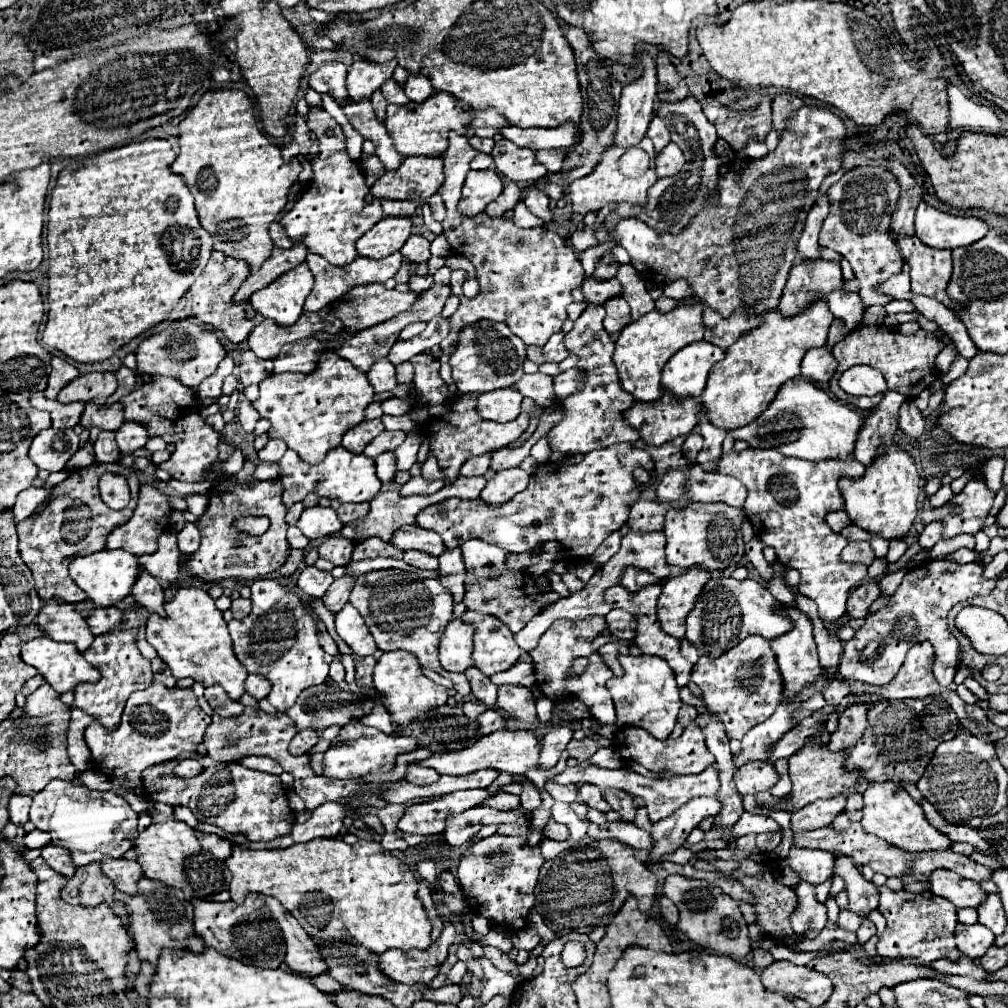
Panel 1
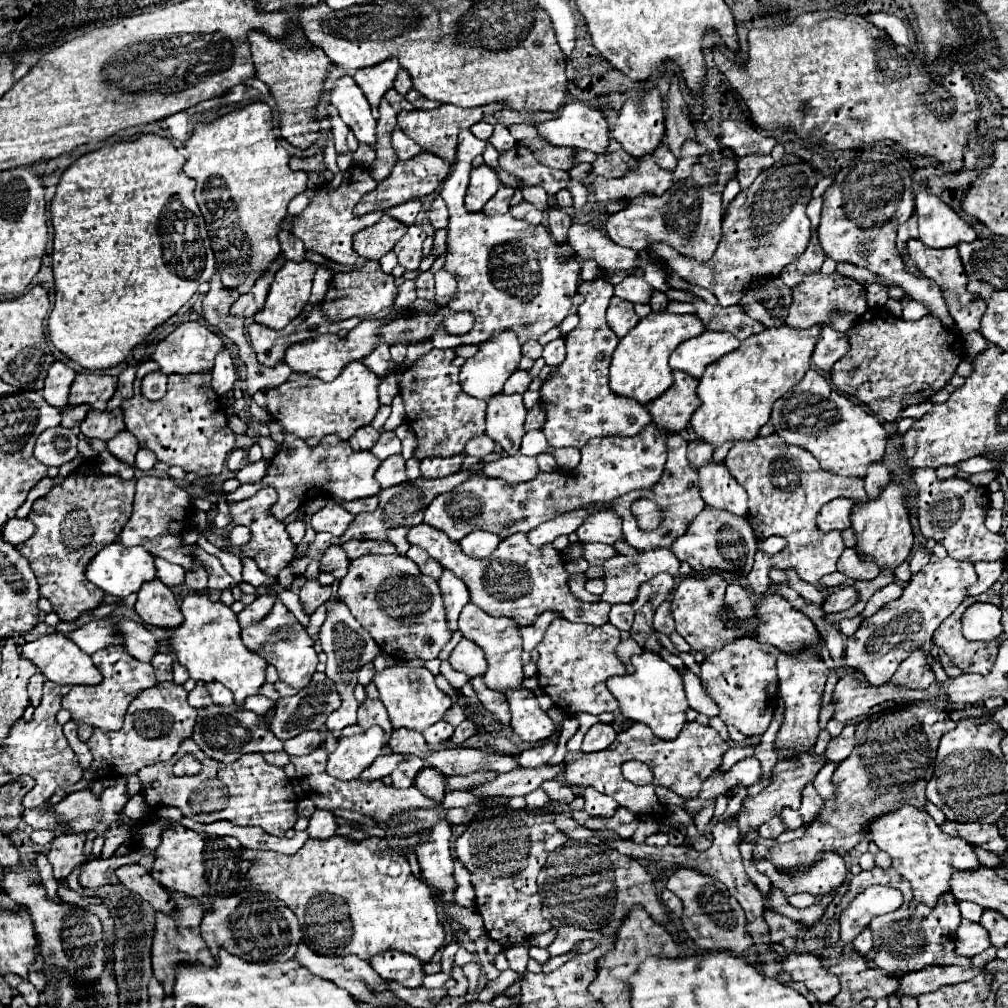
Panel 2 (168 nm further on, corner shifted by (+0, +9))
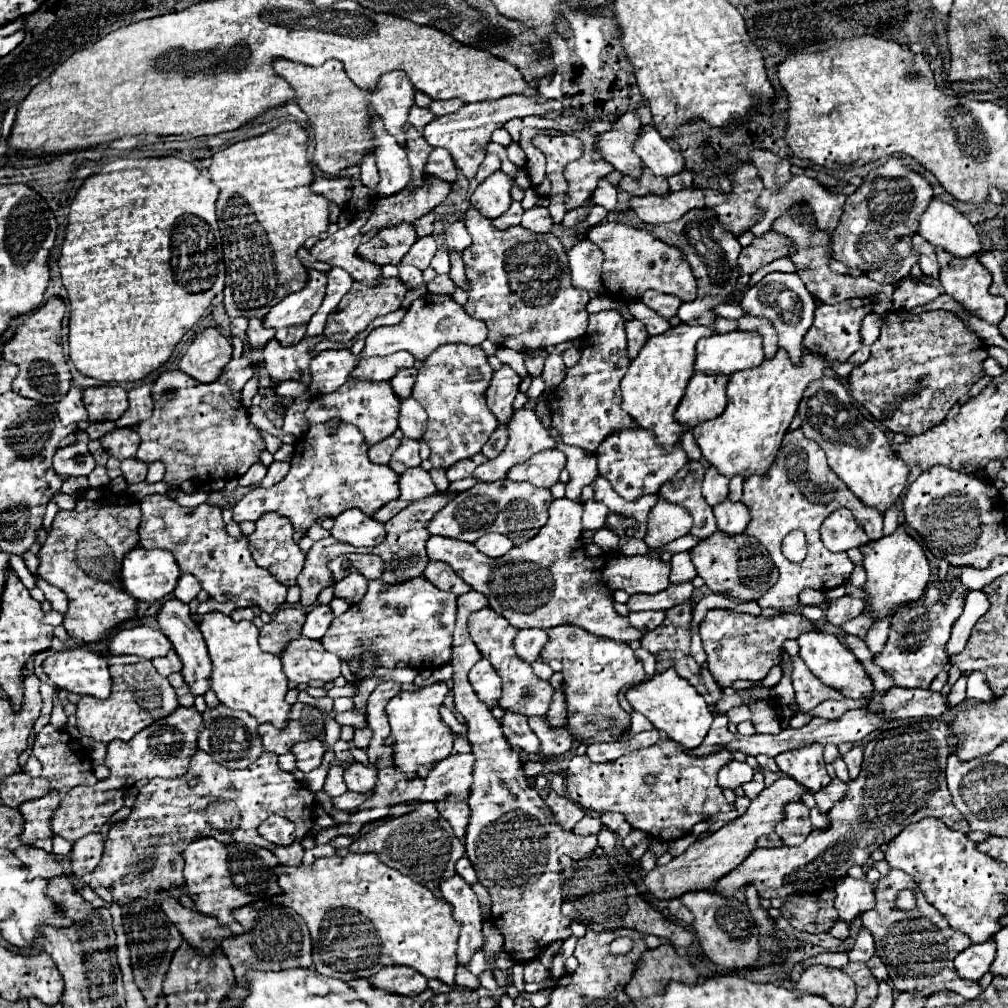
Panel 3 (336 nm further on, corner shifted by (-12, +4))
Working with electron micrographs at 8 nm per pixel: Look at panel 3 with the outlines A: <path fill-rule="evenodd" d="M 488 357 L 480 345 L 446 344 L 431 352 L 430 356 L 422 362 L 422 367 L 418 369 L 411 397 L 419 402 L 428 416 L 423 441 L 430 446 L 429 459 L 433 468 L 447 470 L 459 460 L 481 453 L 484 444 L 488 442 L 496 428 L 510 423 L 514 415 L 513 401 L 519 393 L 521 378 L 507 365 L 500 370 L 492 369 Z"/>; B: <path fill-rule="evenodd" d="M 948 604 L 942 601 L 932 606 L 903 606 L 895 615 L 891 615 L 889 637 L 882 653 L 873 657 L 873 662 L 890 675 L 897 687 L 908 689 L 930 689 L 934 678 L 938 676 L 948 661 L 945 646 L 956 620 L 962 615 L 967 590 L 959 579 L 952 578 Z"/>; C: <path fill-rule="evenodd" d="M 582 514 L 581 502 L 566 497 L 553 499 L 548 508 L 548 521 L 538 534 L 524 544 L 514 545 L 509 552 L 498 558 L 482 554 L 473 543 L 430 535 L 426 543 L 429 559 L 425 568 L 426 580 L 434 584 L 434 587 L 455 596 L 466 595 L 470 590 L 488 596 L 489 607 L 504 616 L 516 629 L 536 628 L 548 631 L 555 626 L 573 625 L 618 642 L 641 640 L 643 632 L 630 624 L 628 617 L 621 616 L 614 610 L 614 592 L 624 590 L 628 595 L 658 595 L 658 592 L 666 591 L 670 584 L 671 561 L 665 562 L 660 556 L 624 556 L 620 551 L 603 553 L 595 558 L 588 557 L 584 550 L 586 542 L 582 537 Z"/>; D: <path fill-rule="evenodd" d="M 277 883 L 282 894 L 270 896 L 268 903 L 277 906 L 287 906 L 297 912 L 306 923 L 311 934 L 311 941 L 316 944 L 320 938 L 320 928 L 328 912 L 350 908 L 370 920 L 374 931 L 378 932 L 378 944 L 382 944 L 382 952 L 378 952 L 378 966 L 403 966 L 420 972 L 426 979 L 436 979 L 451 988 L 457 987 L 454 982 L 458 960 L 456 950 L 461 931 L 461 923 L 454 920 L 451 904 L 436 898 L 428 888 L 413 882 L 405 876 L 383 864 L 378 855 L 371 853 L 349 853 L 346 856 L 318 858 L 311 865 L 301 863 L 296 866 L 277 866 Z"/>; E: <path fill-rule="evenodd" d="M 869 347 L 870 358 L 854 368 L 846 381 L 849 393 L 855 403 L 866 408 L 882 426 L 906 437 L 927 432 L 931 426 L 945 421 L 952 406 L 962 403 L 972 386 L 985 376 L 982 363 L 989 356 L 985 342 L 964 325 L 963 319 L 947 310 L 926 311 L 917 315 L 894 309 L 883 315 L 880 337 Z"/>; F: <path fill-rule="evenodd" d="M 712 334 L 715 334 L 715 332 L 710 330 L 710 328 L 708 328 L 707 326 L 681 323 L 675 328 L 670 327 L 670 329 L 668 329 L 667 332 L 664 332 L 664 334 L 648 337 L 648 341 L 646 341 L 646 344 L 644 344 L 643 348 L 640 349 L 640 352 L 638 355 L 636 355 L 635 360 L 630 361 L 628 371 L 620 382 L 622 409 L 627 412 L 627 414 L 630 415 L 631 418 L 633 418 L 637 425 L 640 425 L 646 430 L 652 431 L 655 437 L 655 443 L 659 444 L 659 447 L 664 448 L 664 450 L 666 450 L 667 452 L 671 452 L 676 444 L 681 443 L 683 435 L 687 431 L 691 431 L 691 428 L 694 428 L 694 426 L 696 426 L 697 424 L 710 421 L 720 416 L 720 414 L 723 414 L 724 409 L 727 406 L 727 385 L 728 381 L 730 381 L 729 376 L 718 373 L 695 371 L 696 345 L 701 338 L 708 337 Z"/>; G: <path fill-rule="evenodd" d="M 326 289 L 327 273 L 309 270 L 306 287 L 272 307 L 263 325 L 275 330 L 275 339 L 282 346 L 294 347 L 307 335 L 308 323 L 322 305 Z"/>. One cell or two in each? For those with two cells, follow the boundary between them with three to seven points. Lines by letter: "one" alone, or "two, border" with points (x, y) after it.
A: two, border (495, 370), (487, 387), (485, 400), (489, 411), (498, 425)
B: one
C: two, border (429, 561), (434, 560), (449, 565), (472, 589)
D: one
E: one
F: two, border (695, 371), (687, 382), (674, 413), (674, 417), (680, 423), (686, 424), (690, 428)
G: one

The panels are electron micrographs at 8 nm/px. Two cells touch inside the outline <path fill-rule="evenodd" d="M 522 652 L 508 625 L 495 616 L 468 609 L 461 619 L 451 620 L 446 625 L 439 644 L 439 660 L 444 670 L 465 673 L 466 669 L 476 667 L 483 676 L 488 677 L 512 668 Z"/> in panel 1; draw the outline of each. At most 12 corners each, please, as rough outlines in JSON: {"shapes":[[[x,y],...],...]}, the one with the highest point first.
{"shapes":[[[468,609],[472,659],[483,676],[504,672],[523,651],[508,625]],[[461,619],[446,625],[439,644],[444,670],[465,673],[474,627]]]}

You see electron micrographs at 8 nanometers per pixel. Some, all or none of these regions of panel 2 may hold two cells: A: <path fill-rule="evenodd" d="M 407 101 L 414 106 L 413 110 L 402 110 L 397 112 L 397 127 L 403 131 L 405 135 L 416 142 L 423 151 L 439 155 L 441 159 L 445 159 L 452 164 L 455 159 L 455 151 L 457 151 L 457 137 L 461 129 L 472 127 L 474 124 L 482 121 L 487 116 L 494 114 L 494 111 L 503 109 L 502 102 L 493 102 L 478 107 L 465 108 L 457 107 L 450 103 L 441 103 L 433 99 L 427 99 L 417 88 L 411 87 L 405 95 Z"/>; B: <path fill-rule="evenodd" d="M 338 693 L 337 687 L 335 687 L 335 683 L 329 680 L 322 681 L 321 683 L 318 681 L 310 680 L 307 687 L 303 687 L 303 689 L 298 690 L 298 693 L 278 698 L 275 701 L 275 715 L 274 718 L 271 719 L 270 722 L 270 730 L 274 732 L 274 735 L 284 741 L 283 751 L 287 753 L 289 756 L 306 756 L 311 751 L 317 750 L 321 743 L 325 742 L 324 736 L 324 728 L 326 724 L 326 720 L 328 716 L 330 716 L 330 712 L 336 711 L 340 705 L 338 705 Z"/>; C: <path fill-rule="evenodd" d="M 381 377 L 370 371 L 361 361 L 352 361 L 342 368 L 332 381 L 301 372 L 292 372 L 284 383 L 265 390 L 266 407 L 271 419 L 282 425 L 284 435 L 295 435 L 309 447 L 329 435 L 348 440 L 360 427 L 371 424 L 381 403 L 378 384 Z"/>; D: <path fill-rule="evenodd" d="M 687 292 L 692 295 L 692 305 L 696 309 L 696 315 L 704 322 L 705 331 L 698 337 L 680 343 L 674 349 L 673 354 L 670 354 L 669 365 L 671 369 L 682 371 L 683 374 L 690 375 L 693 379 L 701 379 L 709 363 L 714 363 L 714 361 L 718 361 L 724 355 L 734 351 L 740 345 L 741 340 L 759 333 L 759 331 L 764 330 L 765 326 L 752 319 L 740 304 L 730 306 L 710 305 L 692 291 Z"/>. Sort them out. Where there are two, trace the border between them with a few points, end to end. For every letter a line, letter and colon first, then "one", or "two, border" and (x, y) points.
A: two, border (441, 104), (431, 109), (414, 108)
B: two, border (323, 731), (320, 729), (302, 730), (284, 741)
C: one
D: two, border (705, 330), (730, 332), (740, 340)

